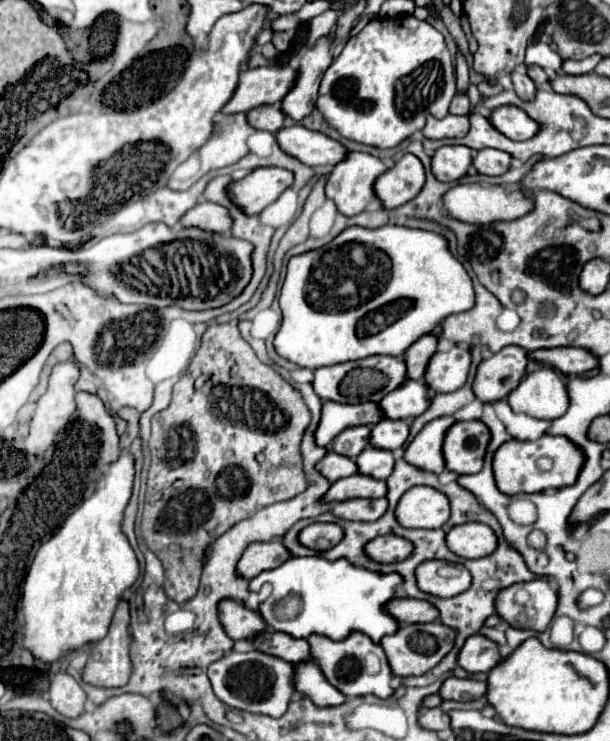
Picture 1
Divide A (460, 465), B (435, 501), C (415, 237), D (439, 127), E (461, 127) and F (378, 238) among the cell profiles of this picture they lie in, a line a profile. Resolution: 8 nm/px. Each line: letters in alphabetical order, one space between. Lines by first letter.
A
B
C F
D E

